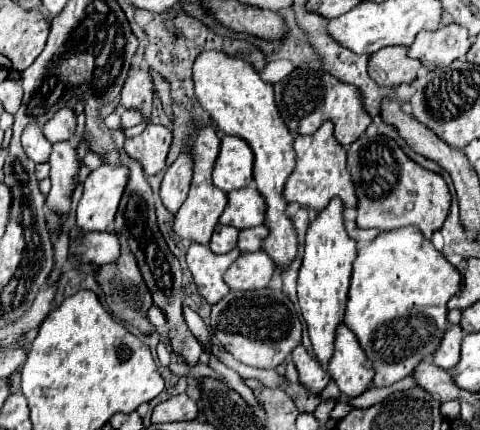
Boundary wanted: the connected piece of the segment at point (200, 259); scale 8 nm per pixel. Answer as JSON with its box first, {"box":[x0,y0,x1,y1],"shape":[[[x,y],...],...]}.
{"box":[187,243,241,305],"shape":[[[193,243],[187,249],[189,271],[193,275],[197,291],[205,297],[207,303],[215,305],[221,297],[229,293],[229,287],[223,281],[223,273],[239,255],[241,255],[239,249],[233,249],[225,255],[217,255],[207,245],[199,245],[199,243]]]}

